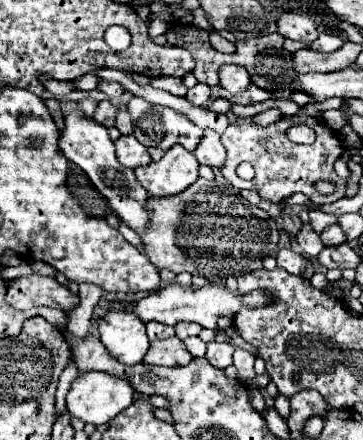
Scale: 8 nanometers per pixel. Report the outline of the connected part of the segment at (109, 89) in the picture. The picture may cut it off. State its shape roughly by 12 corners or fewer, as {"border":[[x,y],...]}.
{"border":[[98,82],[98,90],[106,98],[118,98],[124,92],[116,82]]}

